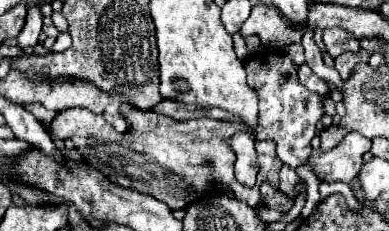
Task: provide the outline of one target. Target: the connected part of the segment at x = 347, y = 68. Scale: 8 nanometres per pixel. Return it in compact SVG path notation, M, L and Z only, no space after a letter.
M361 49L359 53L343 53L343 55L339 55L339 57L335 59L335 69L339 71L341 79L343 79L343 81L349 79L351 73L353 73L353 67L355 67L357 63L369 59L369 55L371 55L371 53L365 51L365 49Z

